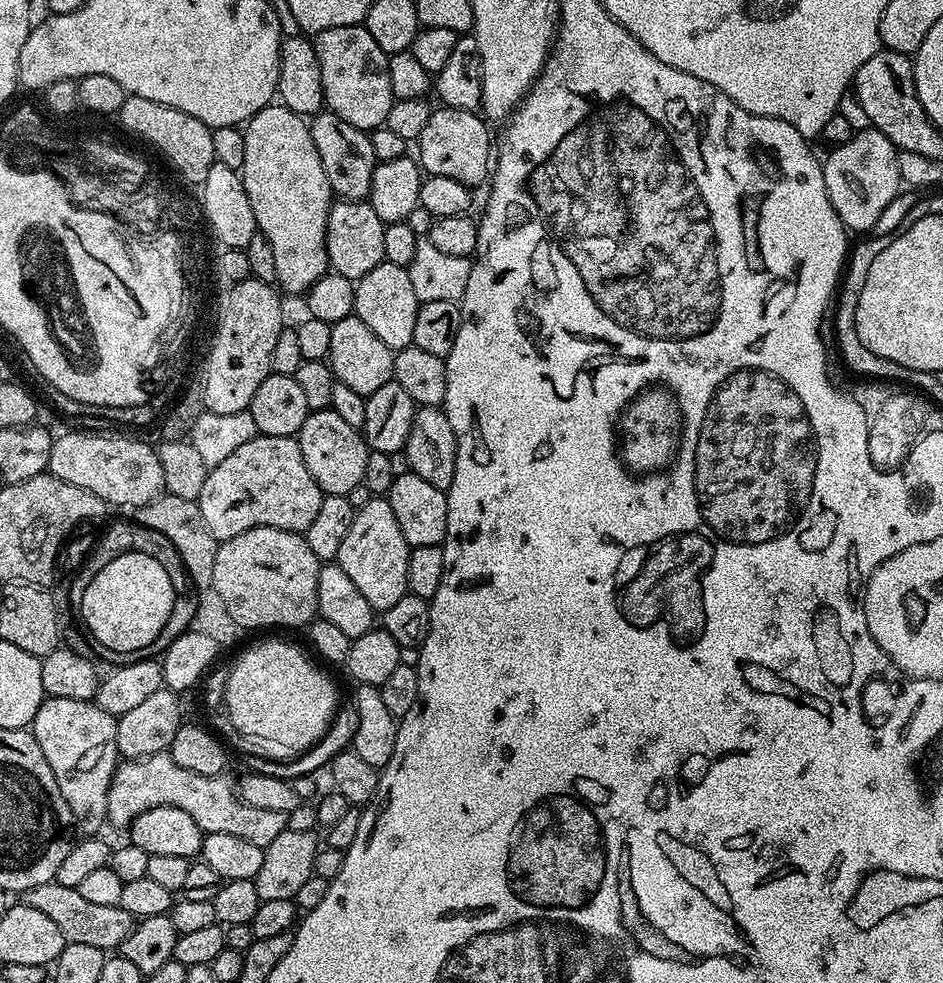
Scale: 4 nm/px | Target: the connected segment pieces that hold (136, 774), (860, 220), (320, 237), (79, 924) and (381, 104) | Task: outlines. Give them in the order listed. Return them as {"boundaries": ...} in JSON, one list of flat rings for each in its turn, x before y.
{"boundaries":[[[170,754,128,758,120,763,115,765,112,772,106,815,107,823,112,823,116,828,127,829,136,821,138,814,151,808,174,806,178,810,186,810,186,814,190,814,190,818,198,822,201,832,205,834,235,834,236,837,246,838,246,842,254,842,254,846,264,849,288,826,285,813,260,810,245,804,233,782,231,784,227,780,227,775,196,774,194,770,188,770,174,762]],[[864,126,845,144,835,145,828,157,823,157,826,194,849,233,868,234,884,216,892,199,902,189,899,174,900,152,877,128]],[[273,102,250,117,242,131,246,142,246,162,238,171,244,180,246,198,250,198,250,210,254,210,259,235,264,236,274,249,274,262,278,265,276,284,285,293,307,293,314,282,318,282,330,270,326,226,334,203,334,193,326,178,326,170,322,170,322,158,318,146,314,146,309,121,294,114,283,104]],[[55,880,46,882,42,886,34,886,23,893,22,900,23,903,34,906,34,910,42,910,42,914,47,914,58,925,58,930,62,930,64,939,69,944,83,942,86,946,116,950,134,927,134,918,126,914,126,910,122,910,119,904,98,906,87,898,82,898,79,888,62,886]],[[351,24,350,26,334,26,330,30,322,30,315,33,314,43,316,45,316,53,318,54,318,66,322,66,322,90,324,91,324,102,327,111,338,114,338,118,343,118,345,122,350,122,350,126,358,126,366,133,371,133,372,129,387,125,388,115,392,109,393,94,390,90,390,70,388,69,389,53,382,50,382,46,378,46,378,42,374,42,374,38,370,38,370,34,363,26]]]}

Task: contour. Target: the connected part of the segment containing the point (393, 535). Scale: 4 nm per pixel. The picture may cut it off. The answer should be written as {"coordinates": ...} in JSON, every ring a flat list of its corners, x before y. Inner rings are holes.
{"coordinates":[[373,498,356,510,350,534,346,534,346,542,342,542,335,563,350,574,354,586,366,594,366,602,370,602,373,610,383,610,394,606,394,602,408,592,409,551,406,538,402,538,402,529,394,518,394,510,390,510,390,502,386,498]]}

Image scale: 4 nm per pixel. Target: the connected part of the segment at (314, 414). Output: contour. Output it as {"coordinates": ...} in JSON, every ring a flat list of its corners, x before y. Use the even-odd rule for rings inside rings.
{"coordinates":[[331,410,309,411,306,422,302,422,298,433,302,462,310,470,310,478,318,482,324,496,347,496,354,486,364,482,367,456,370,451,361,429,350,426]]}

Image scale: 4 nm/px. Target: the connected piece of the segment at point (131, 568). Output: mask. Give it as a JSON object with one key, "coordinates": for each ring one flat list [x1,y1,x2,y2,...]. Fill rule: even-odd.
{"coordinates":[[124,550,95,575,90,586,86,586,78,616,80,620,84,619,83,627,96,644,98,642,112,652,140,654,163,634,176,600,178,593,162,562,145,552]]}

